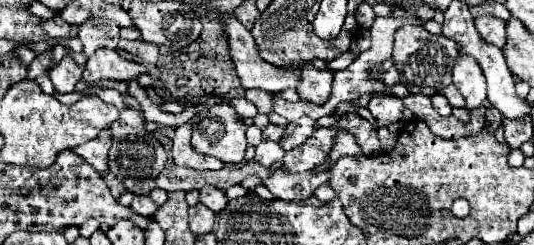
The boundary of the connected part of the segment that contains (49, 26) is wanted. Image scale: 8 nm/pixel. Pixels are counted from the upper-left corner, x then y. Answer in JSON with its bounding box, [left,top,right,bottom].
[41,18,72,38]

